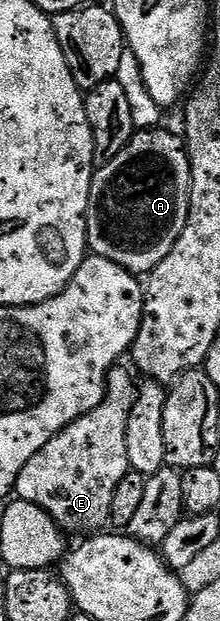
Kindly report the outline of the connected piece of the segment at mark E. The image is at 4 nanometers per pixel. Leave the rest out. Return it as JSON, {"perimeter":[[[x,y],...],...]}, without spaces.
{"perimeter":[[[115,366],[106,375],[106,393],[100,406],[60,430],[60,434],[56,434],[56,438],[52,438],[52,442],[35,454],[24,470],[20,470],[17,499],[40,506],[40,510],[48,513],[63,533],[101,533],[110,522],[116,486],[130,473],[128,414],[132,414],[139,385],[134,384],[135,373],[129,367],[122,367]]]}

